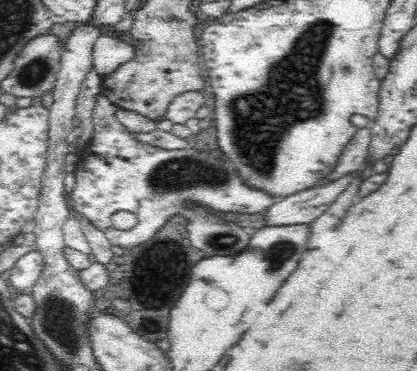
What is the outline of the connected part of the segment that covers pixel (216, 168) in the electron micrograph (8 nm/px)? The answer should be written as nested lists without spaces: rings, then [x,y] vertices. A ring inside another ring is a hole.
[[[102,92],[95,96],[95,108],[91,110],[91,142],[77,153],[79,164],[73,171],[75,186],[69,194],[76,214],[103,232],[111,245],[125,249],[147,242],[170,217],[184,214],[187,206],[253,214],[277,199],[269,191],[244,181],[225,156],[191,146],[165,150],[144,144],[119,121],[116,110],[116,105]],[[119,210],[135,213],[137,224],[129,230],[115,228],[111,216]]]

